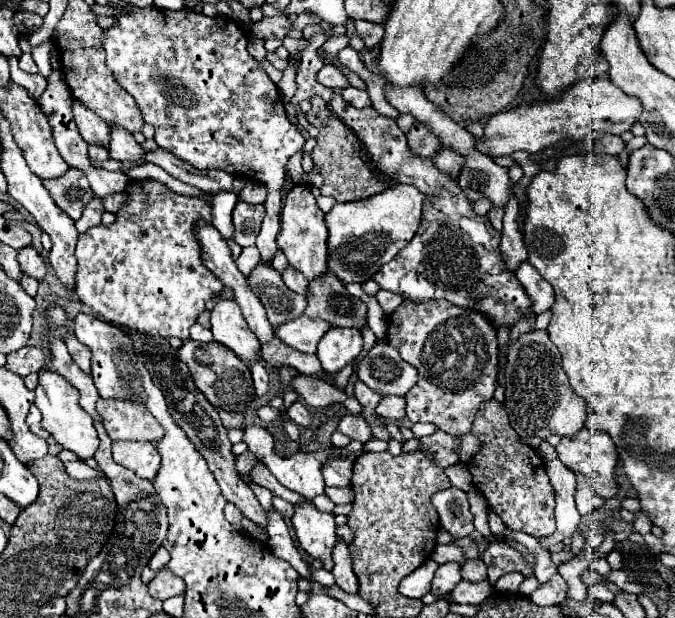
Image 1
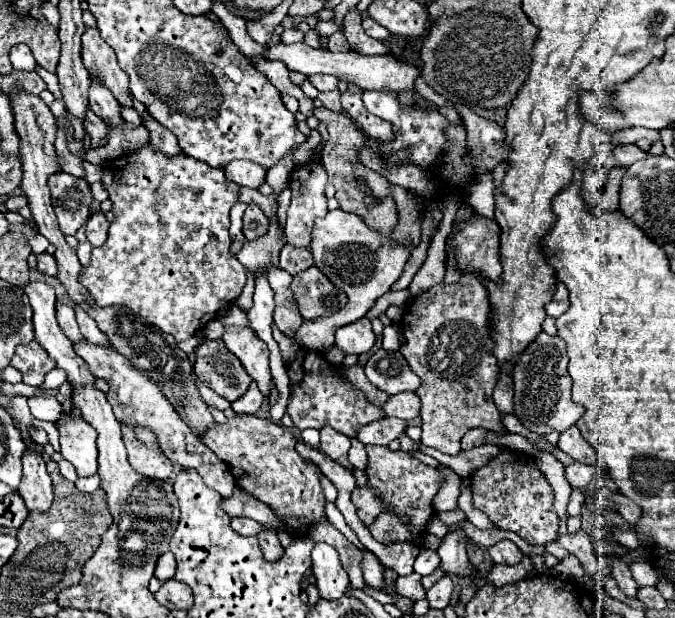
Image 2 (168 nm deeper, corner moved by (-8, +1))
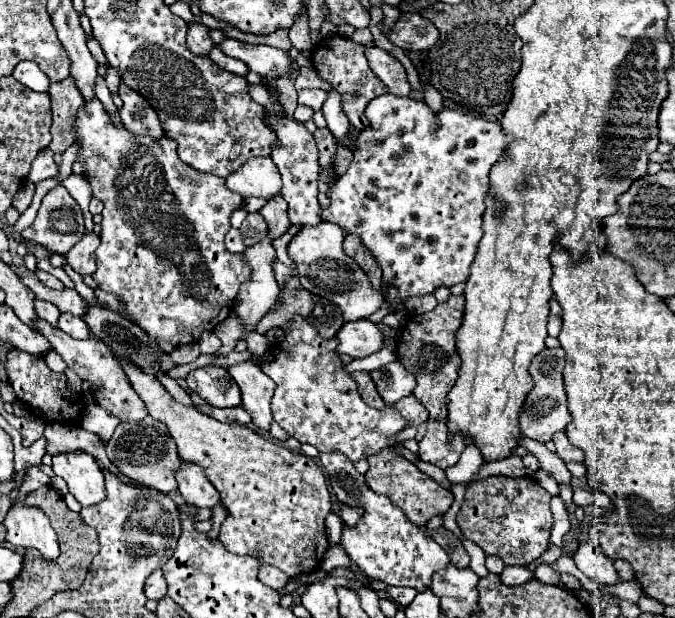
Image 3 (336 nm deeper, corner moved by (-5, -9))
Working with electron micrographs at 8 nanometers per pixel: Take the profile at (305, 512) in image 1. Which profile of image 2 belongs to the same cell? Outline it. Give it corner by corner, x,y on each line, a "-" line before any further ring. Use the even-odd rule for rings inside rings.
324,542
316,544
312,550
312,572
316,578
314,586
318,588
318,594
324,600
340,598
350,586
348,574
340,564
338,552

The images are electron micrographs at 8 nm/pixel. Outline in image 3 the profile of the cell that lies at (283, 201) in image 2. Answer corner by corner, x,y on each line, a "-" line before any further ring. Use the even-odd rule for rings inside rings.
271,158
247,160
233,176
227,176
227,188
241,198
265,198
273,200
281,194
281,174

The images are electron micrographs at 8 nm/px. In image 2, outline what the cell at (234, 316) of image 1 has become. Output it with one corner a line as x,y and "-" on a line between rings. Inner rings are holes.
228,326
222,336
222,342
244,364
248,376
260,386
260,392
268,398
272,376
268,368
266,344
260,342
260,338
248,326
246,328

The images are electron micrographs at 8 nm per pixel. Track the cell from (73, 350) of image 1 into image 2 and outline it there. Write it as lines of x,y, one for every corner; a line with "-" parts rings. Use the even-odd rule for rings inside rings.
56,300
56,320
58,320
58,326
62,328
62,332
72,340
72,342
80,342
82,340
82,334
78,330
78,324
76,324
76,318
74,318
74,310

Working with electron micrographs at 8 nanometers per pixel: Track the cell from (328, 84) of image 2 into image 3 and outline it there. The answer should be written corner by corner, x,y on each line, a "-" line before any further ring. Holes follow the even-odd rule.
299,90
299,104
305,104
313,110
321,110
325,100
327,100
325,90

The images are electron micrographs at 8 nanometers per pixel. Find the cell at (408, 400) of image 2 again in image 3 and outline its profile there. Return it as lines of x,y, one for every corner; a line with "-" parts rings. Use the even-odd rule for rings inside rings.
407,396
407,398
401,398
397,404
395,404
395,410
405,418
405,422
409,426
419,426
427,420
427,410
423,408
421,402
415,400
415,396

